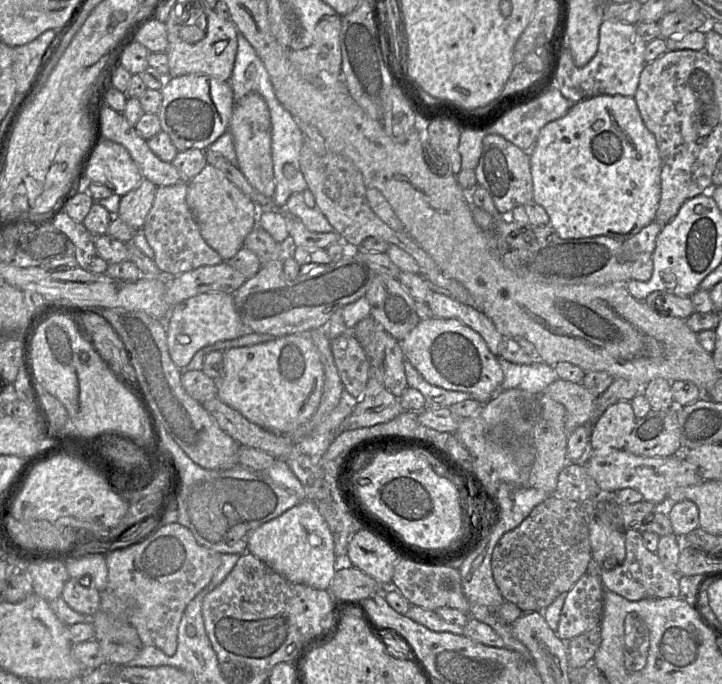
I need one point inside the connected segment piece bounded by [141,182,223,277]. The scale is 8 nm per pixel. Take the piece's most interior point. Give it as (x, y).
(170, 229)

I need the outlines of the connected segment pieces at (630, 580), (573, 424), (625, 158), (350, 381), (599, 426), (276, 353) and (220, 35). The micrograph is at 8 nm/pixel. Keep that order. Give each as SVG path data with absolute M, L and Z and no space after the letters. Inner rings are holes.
M628 529L624 532L626 556L624 561L613 569L599 567L599 577L605 589L608 589L629 601L639 601L645 598L678 598L680 594L679 575L668 571L662 564L656 552L650 552L643 543L642 532Z
M557 379L543 392L564 406L567 434L573 432L577 427L593 421L597 397L585 389L581 383Z
M599 95L573 104L562 118L549 122L540 130L534 146L529 151L529 164L533 185L533 201L546 211L550 220L549 225L562 239L609 236L617 240L626 240L655 221L661 197L661 161L655 137L643 123L633 97Z
M354 335L338 336L330 341L330 347L344 389L358 400L368 382L369 359Z
M629 401L610 405L592 423L589 451L625 449L635 421L636 417Z
M289 334L253 346L225 350L222 375L215 381L216 396L220 401L257 426L278 434L286 434L308 422L316 412L323 391L324 369L310 337L307 334Z
M187 1L176 11L172 8L165 22L168 46L169 77L186 74L209 75L220 81L230 80L238 48L238 30L230 19L220 18L214 9L197 9L197 4ZM186 14L194 14L186 19Z

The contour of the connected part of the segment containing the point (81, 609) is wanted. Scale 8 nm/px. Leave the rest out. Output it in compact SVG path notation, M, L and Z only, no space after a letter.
M78 579L67 580L61 597L74 611L86 616L93 616L100 610L100 592L81 585Z

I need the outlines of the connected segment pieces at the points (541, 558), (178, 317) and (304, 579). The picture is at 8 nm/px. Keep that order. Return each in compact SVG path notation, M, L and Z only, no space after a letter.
M557 494L537 505L519 526L506 532L497 542L491 556L494 581L506 601L514 603L523 613L543 612L559 595L568 592L588 572L592 560L588 523L595 516L594 505L581 509Z
M223 292L198 294L173 306L166 331L169 355L181 370L200 349L219 341L232 340L253 333L237 313L232 294Z
M308 499L257 528L248 539L247 552L287 581L320 590L328 590L338 569L330 528Z

